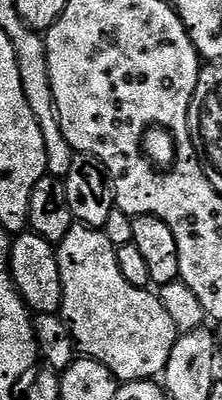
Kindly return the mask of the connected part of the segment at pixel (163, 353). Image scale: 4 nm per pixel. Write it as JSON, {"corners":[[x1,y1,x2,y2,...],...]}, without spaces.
{"corners":[[76,223,70,228,68,235,64,235,64,239,57,242,56,252,62,280,60,313,65,317,66,324,70,326,75,346,85,356,95,357,97,361,105,363,119,382,161,378,168,367,172,347,180,336,180,331,172,315,168,315,161,296,150,289,132,287,132,283,124,279,124,274,120,271,117,248,107,239,103,230]]}

